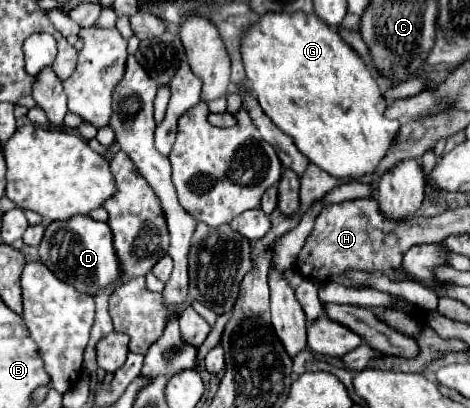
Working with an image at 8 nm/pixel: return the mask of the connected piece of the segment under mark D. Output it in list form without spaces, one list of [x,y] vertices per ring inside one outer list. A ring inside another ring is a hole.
[[[74,215],[66,221],[48,223],[42,243],[38,247],[38,255],[58,279],[88,295],[94,295],[98,289],[120,277],[120,267],[116,265],[116,251],[112,249],[112,233],[108,229],[108,223],[94,221],[88,215]]]

